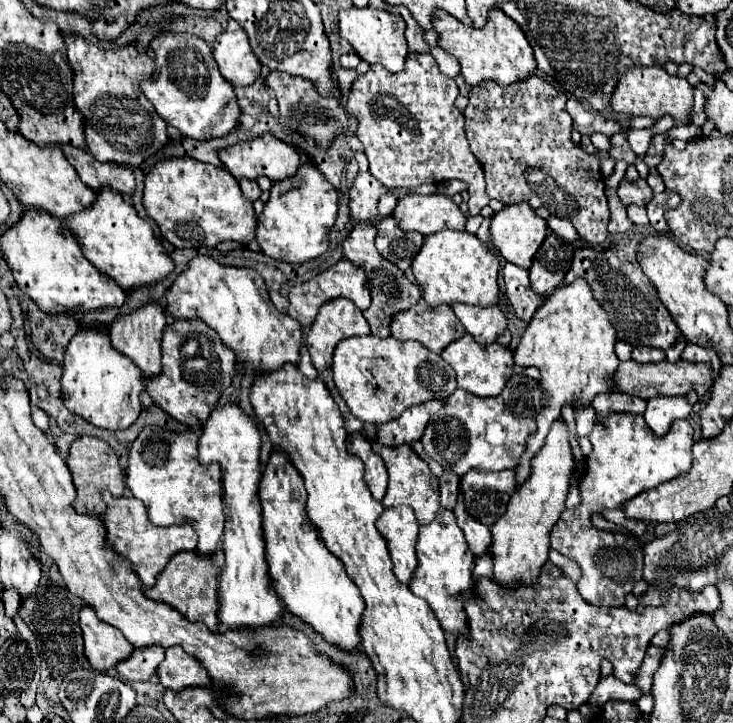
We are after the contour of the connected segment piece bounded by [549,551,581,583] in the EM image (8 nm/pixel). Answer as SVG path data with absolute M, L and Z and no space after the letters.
M551 551L549 553L549 559L565 573L565 577L569 577L573 583L577 583L581 579L581 567L577 563L573 563L569 557L557 553L557 551Z

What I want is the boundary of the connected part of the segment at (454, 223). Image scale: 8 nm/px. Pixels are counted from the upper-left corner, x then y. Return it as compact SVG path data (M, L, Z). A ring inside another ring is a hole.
M409 193L405 195L393 213L397 225L405 231L419 231L423 235L437 233L441 229L465 229L465 215L447 195Z

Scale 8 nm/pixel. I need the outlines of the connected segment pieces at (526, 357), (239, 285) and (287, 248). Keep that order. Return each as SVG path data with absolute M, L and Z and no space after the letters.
M575 279L569 285L557 287L547 295L545 303L535 311L531 323L527 325L517 349L515 363L521 367L539 367L541 385L549 393L545 409L537 415L537 433L529 437L525 457L517 469L517 485L521 485L529 475L529 461L541 449L551 423L561 417L561 407L573 403L577 397L581 403L589 403L597 393L611 391L611 375L619 365L615 355L617 331L603 311L601 303L595 299L593 289L583 279Z
M197 255L189 261L189 267L175 277L173 285L165 293L165 311L175 319L197 317L211 325L225 345L229 345L239 361L239 369L245 373L265 373L281 369L285 363L299 363L301 325L275 309L267 295L263 277L249 267L223 265L211 255Z
M307 159L305 163L301 163L293 177L273 183L269 201L265 203L263 213L257 217L255 233L261 251L273 259L281 259L295 265L323 255L329 247L327 235L335 223L337 207L337 189L325 179L317 165Z

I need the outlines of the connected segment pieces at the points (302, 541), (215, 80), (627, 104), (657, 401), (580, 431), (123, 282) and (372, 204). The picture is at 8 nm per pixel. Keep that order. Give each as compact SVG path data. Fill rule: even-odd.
M273 451L259 481L259 501L263 517L265 559L273 587L285 607L309 623L329 643L341 649L355 649L359 643L359 619L365 609L357 585L349 579L343 563L325 547L315 525L309 521L303 477L293 467L285 451Z
M161 33L161 35L153 37L151 49L155 53L155 73L141 83L141 91L153 103L155 111L169 125L177 127L181 131L181 135L187 135L193 139L203 141L203 139L227 135L237 125L239 105L237 105L237 97L233 93L233 85L229 85L229 81L225 81L217 69L211 47L203 39L189 35L189 33Z
M631 65L617 81L611 97L611 109L617 113L649 115L653 119L659 119L661 115L669 113L675 117L677 123L687 123L691 107L693 107L693 87L687 83L685 77L669 75L661 65L649 65L649 67Z
M687 393L679 397L653 397L647 401L647 411L643 413L643 417L657 435L663 435L675 419L687 417L691 413L697 399L697 393Z
M591 404L586 407L577 407L574 414L577 435L587 437L592 431L596 419L594 408Z
M101 189L91 207L69 215L63 225L77 237L83 255L101 273L115 279L117 285L125 291L139 285L157 283L173 271L173 261L167 249L155 239L153 227L137 215L135 207L127 203L121 193L113 189Z
M359 173L349 199L351 217L355 221L375 221L379 215L377 203L383 193L387 193L387 189L377 179L373 179L371 173Z

